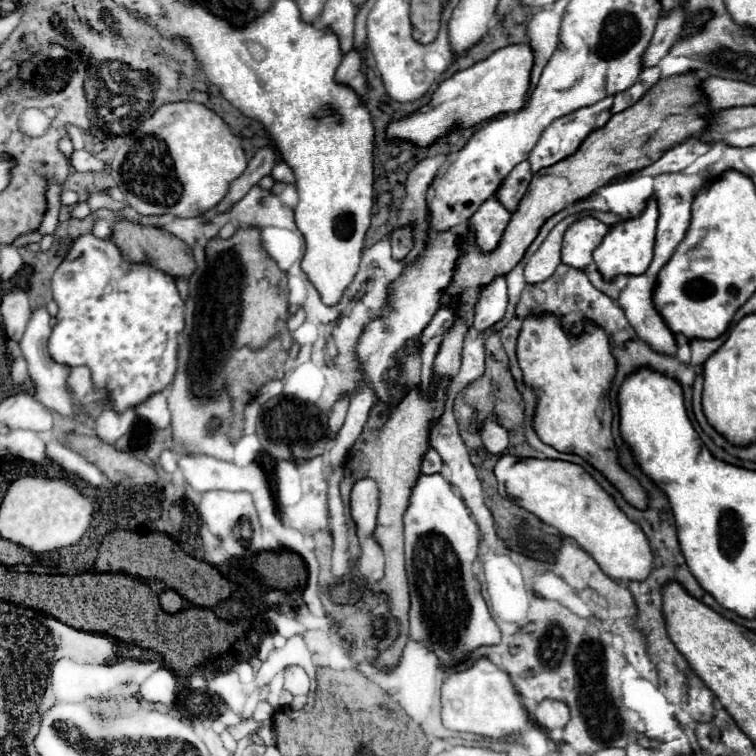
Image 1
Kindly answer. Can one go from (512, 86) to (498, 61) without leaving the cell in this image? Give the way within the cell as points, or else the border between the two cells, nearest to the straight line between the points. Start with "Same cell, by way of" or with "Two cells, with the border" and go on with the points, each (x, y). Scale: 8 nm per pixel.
Same cell, by way of (515, 85)

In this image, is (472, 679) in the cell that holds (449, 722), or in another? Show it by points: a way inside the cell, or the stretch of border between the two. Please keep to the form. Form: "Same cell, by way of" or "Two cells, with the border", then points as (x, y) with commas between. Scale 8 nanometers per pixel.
Same cell, by way of (475, 708)

